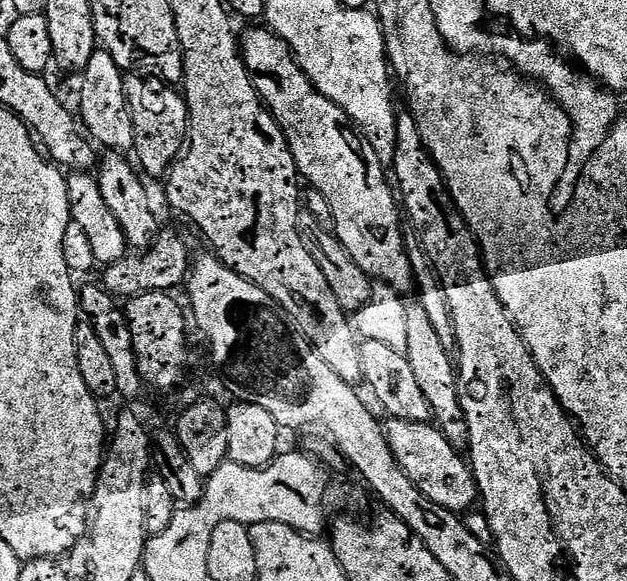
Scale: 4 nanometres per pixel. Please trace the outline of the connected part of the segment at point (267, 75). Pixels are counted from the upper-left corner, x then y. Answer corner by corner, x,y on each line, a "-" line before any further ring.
265,26
250,28
253,29
246,36
242,35
239,40
241,59
245,61
245,69
253,79
258,98
269,109
269,113
280,126
285,141
289,143
298,173
304,179
306,176
317,187
318,194
329,203
329,208
333,211
333,220
337,223
337,228
335,227
337,241
345,247
347,254
359,266
359,270
368,274
370,280
377,284
386,284
399,294
405,294
409,287
411,289
414,287
415,277
409,261
409,253
405,250
405,236
403,231
401,232
403,216
399,211
399,200
394,189
385,182
376,185
372,181
372,176
367,171
370,161
361,153
362,137
347,123
345,111
314,88
297,64
288,45

